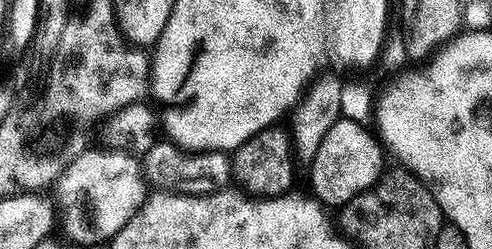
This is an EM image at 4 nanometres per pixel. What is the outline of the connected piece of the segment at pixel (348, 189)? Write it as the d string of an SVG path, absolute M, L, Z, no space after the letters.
M343 118L336 120L330 130L326 130L326 138L318 146L312 163L307 169L308 180L312 183L311 195L321 205L336 204L343 206L367 188L373 188L385 171L385 151L375 135L367 132L363 123Z

